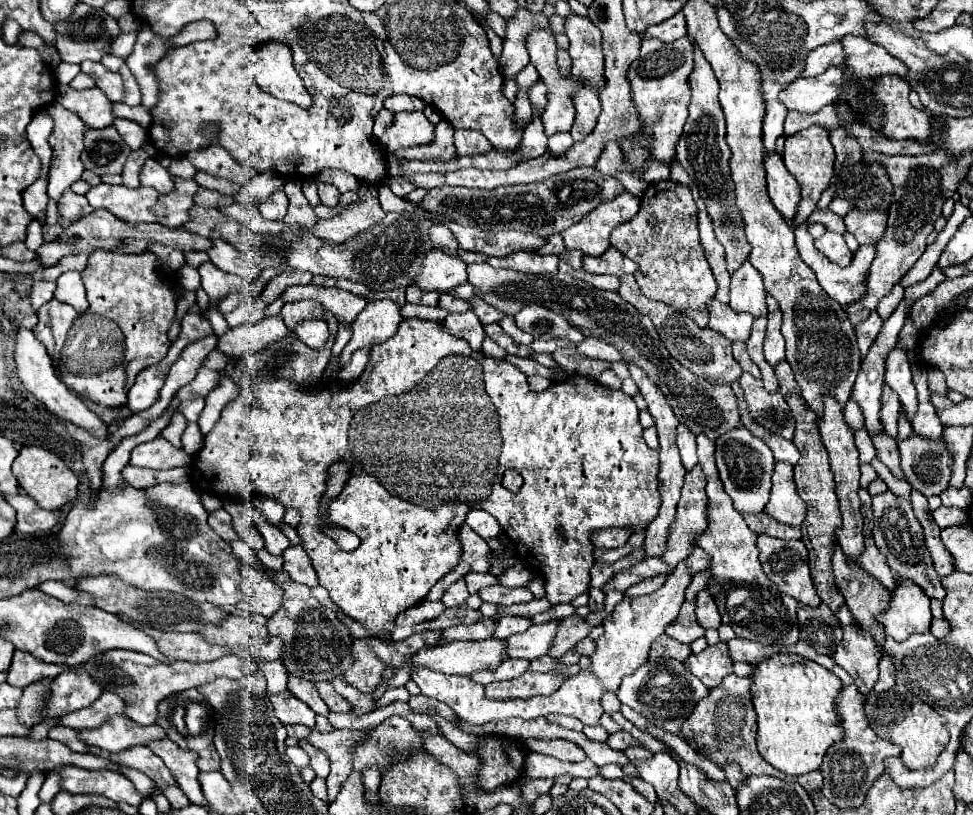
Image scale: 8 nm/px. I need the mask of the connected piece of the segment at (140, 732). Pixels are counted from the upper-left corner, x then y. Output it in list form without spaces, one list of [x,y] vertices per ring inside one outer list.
[[[114,715],[108,723],[98,729],[80,731],[80,737],[88,745],[96,745],[110,753],[120,753],[124,749],[146,745],[156,739],[166,739],[166,731],[160,725],[142,727],[126,715]]]

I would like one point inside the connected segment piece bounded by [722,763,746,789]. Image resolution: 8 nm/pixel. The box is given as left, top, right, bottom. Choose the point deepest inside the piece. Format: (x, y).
(733, 775)

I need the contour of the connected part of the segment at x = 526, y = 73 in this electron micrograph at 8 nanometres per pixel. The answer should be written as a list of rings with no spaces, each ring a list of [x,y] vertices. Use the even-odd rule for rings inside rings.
[[[526,65],[526,67],[516,75],[518,89],[530,89],[538,79],[540,79],[540,75],[538,75],[538,71],[536,71],[532,65]]]

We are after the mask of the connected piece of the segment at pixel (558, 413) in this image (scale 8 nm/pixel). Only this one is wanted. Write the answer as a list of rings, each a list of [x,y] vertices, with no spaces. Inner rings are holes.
[[[404,319],[388,341],[382,345],[374,345],[370,349],[370,357],[364,369],[364,375],[358,381],[352,381],[346,385],[342,391],[308,391],[306,387],[294,383],[292,379],[286,377],[266,377],[266,379],[254,379],[254,385],[250,383],[250,377],[242,377],[240,383],[240,397],[232,403],[228,403],[222,411],[220,421],[214,425],[212,435],[208,433],[204,437],[202,449],[194,455],[194,465],[190,473],[190,483],[198,487],[198,491],[214,493],[218,497],[246,497],[246,495],[260,495],[260,497],[270,497],[278,503],[282,503],[286,509],[298,509],[302,519],[298,527],[298,535],[302,539],[302,547],[308,551],[308,557],[312,559],[312,565],[318,573],[320,585],[330,591],[332,601],[352,619],[364,623],[372,633],[380,635],[386,631],[394,629],[396,617],[406,611],[412,605],[418,605],[420,601],[426,599],[428,591],[436,581],[440,581],[446,571],[450,571],[458,559],[460,559],[460,543],[456,539],[456,533],[460,525],[464,523],[464,517],[470,509],[484,509],[496,521],[500,523],[502,531],[508,535],[508,539],[514,543],[516,549],[520,549],[520,559],[526,561],[530,569],[538,571],[544,577],[544,587],[546,587],[546,599],[554,605],[560,603],[572,603],[578,595],[586,593],[590,587],[590,567],[594,565],[594,545],[590,541],[590,535],[600,529],[610,529],[610,527],[622,527],[622,529],[632,529],[634,533],[644,531],[650,525],[650,519],[658,515],[660,507],[660,493],[658,493],[658,451],[650,449],[642,437],[642,425],[638,421],[638,407],[632,401],[630,395],[618,391],[618,389],[608,389],[600,385],[598,381],[586,379],[582,375],[572,375],[570,381],[554,381],[546,391],[534,393],[528,389],[526,375],[518,371],[514,365],[506,363],[506,359],[492,359],[486,357],[480,351],[472,351],[470,345],[448,333],[442,323],[426,321],[426,319]],[[490,375],[490,395],[486,391],[486,377]],[[346,461],[350,465],[350,477],[342,489],[342,493],[332,499],[326,507],[326,513],[320,507],[322,495],[326,491],[326,481],[328,481],[328,469],[338,463]],[[506,469],[514,469],[522,475],[524,485],[520,493],[510,493],[502,487],[502,475]],[[326,525],[332,527],[348,529],[360,537],[360,547],[354,551],[342,551],[334,539],[330,539],[322,529]]]

